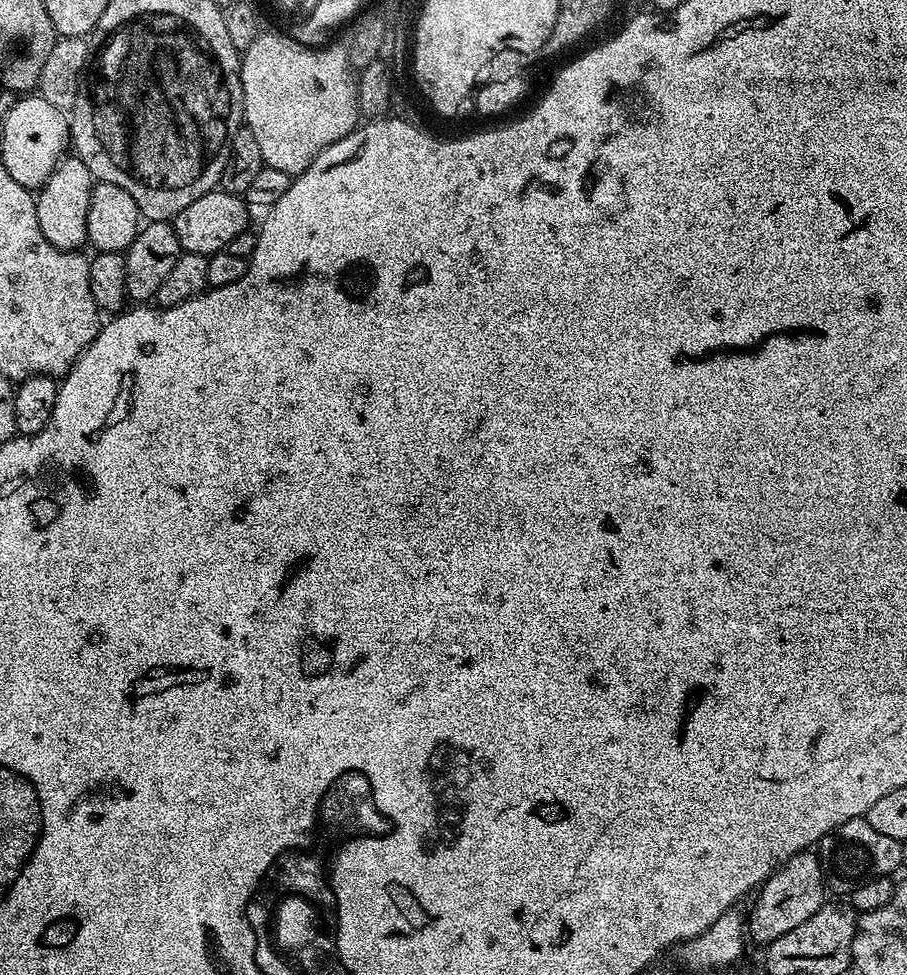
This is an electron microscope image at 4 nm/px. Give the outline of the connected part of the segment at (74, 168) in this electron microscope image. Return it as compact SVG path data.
M72 154L56 165L47 182L35 193L38 230L42 230L50 246L63 252L74 252L88 244L86 214L90 210L90 194L93 187L94 181L90 170L86 170L86 162Z

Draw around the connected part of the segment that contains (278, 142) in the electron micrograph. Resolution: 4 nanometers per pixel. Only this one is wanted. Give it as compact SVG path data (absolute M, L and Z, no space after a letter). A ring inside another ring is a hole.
M264 30L258 38L254 38L254 46L250 46L250 50L243 52L240 57L240 81L244 95L243 123L258 141L265 165L284 171L291 178L305 172L323 148L353 132L362 120L356 89L358 76L348 57L347 47L322 47L302 44L288 34L283 36L280 32Z

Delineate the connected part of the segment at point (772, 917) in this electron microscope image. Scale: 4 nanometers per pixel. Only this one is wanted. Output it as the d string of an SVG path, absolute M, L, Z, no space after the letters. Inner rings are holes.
M805 850L794 854L785 864L780 865L758 889L760 897L752 908L752 917L749 915L746 920L746 932L756 944L767 946L786 930L794 930L794 926L802 926L810 914L818 911L826 902L824 896L824 879L826 873L821 857L815 856L815 851Z

